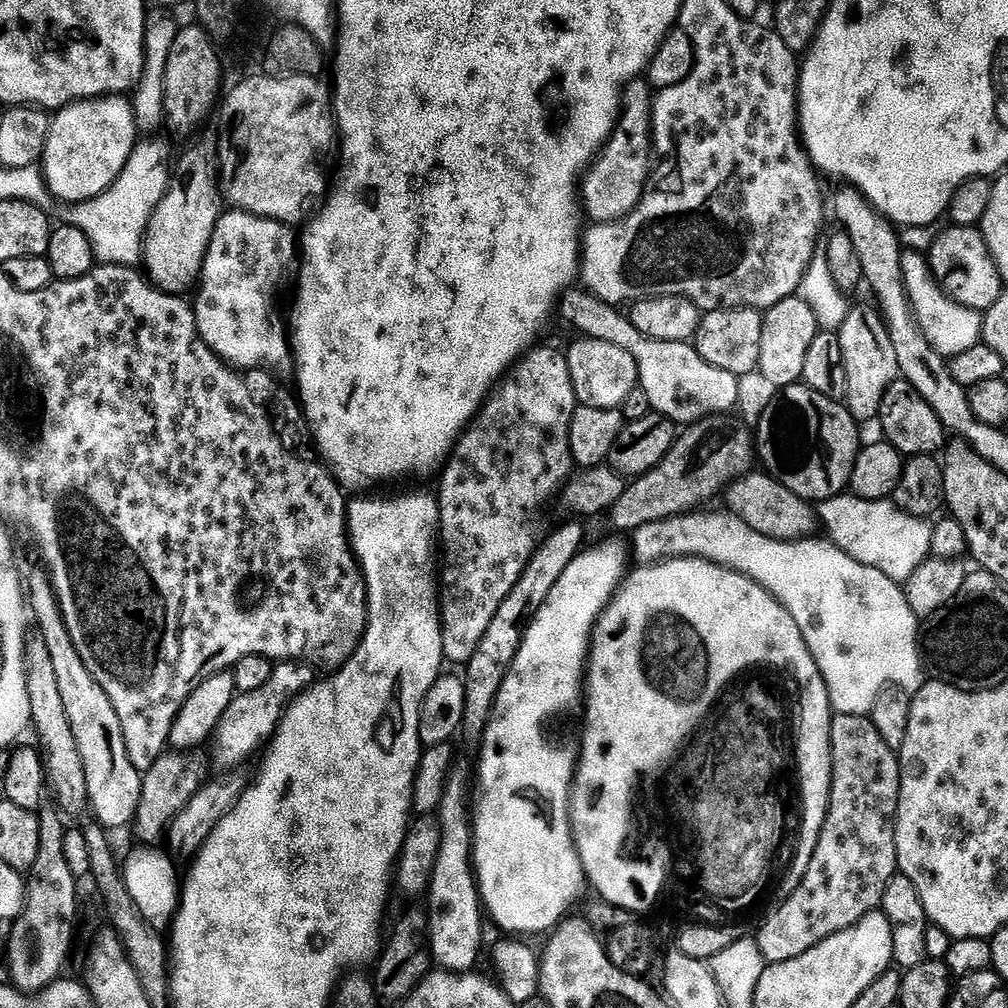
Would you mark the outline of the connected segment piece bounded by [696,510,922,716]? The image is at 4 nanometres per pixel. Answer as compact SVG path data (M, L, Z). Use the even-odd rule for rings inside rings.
M700 510L696 514L700 518L700 552L704 552L701 559L749 576L788 611L790 618L798 622L798 630L802 630L802 638L806 638L806 646L828 688L833 713L867 716L881 692L889 686L903 689L908 694L915 693L920 687L922 648L918 643L918 621L899 583L882 574L882 570L850 558L827 539L778 540L756 533L740 516L728 510Z

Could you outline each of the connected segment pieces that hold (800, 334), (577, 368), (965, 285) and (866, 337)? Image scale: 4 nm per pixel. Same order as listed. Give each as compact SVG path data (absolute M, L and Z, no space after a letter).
M797 296L781 297L765 311L763 317L759 372L778 390L801 383L807 351L818 333L815 312Z
M577 338L566 348L566 359L569 362L570 378L581 405L604 409L623 409L626 398L640 382L640 370L636 365L634 354L628 354L619 346L610 342Z
M955 227L948 229L937 238L928 252L928 264L941 284L943 295L962 308L987 310L1002 291L998 266L990 254L979 227Z
M853 307L844 324L838 329L838 335L842 366L845 368L848 412L859 422L875 421L880 415L884 395L901 375L898 356L894 352L894 344L888 333L888 325L875 307Z

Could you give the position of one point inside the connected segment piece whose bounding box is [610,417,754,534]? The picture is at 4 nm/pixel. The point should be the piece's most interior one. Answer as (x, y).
(707, 456)

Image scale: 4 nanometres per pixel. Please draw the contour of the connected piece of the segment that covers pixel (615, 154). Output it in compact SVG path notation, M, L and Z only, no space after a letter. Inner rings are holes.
M637 78L635 80L629 81L629 84L625 88L623 97L622 97L622 113L621 117L617 123L617 128L615 131L612 132L612 135L609 136L607 142L605 143L604 147L600 150L599 154L597 155L596 160L594 160L591 166L585 171L583 178L580 182L580 198L582 201L582 208L585 212L585 215L588 215L593 219L595 223L599 224L610 224L610 223L617 223L623 220L625 217L630 215L633 210L636 209L637 205L640 204L641 198L644 196L644 188L648 182L648 177L651 175L652 169L652 143L651 143L651 115L652 115L652 102L654 96L652 93L652 88L649 84L649 81L644 78Z

